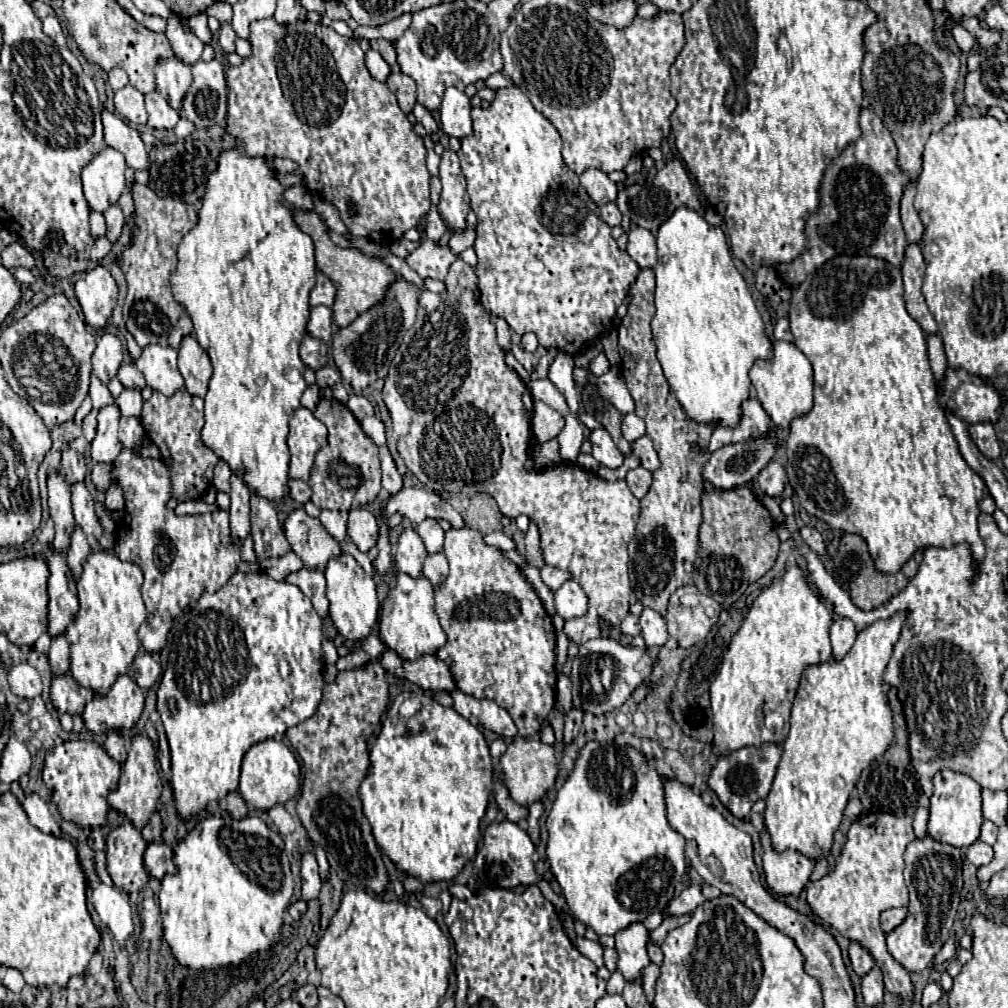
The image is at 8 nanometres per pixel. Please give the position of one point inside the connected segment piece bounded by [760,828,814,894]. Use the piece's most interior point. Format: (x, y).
(785, 873)

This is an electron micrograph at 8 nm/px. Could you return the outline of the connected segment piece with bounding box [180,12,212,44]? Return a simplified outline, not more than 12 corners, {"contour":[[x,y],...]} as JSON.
{"contour":[[206,14],[180,18],[204,44],[212,40],[206,24]]}

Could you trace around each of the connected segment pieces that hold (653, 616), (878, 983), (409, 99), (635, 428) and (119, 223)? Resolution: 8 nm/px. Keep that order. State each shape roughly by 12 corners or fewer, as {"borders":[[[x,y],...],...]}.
{"borders":[[[644,608],[640,628],[646,646],[668,642],[664,616]],[[880,968],[862,978],[862,994],[868,1006],[876,1006],[884,996]],[[398,72],[386,84],[400,108],[410,114],[416,104],[416,82]],[[635,413],[626,414],[622,434],[632,444],[644,436],[644,422]],[[116,204],[104,212],[106,238],[116,242],[124,228],[124,214]]]}

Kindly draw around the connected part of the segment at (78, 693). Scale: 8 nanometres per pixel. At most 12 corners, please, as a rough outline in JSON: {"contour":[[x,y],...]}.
{"contour":[[72,674],[52,678],[52,706],[64,714],[82,714],[94,698]]}

